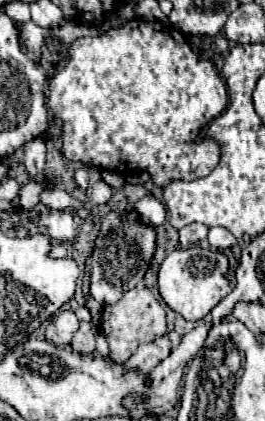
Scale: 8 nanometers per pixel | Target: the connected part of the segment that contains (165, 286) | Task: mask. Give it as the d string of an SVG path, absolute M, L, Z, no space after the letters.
M191 245L191 247L177 247L173 249L159 269L159 293L163 301L187 321L199 321L217 301L221 301L231 291L231 281L227 279L229 259L221 251L213 251L207 245Z

